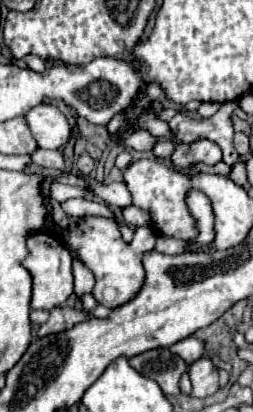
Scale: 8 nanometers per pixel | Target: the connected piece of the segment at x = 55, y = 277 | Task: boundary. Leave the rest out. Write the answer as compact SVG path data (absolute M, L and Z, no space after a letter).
M32 233L26 241L26 247L28 247L28 255L22 261L22 267L26 267L28 273L32 275L32 301L30 301L30 307L50 311L50 309L62 305L74 291L72 255L60 241L56 241L54 237L46 235L46 233Z

